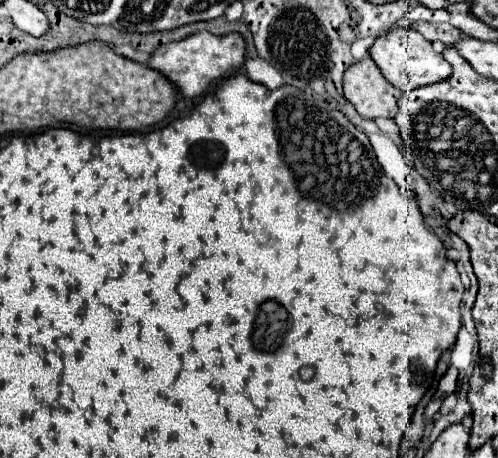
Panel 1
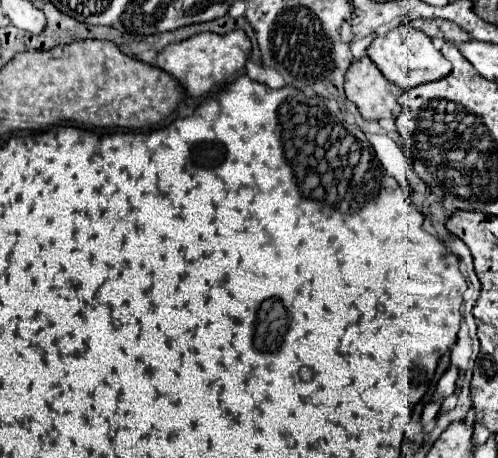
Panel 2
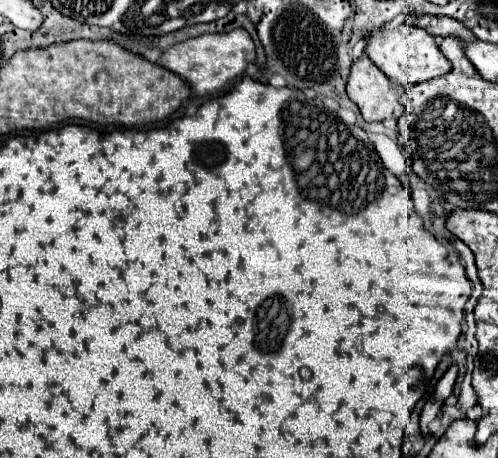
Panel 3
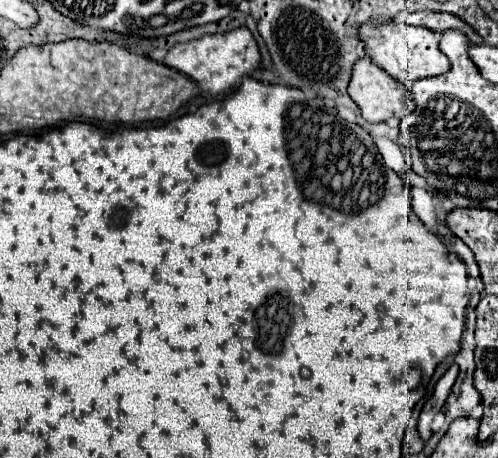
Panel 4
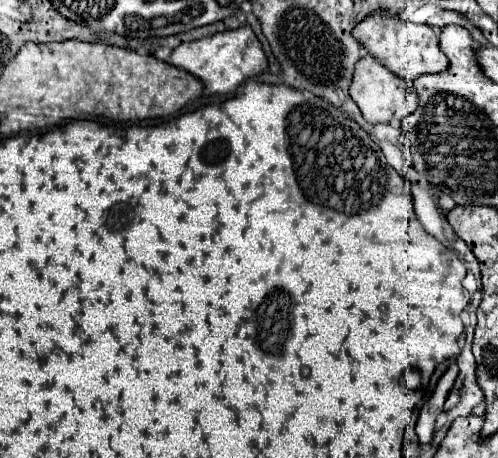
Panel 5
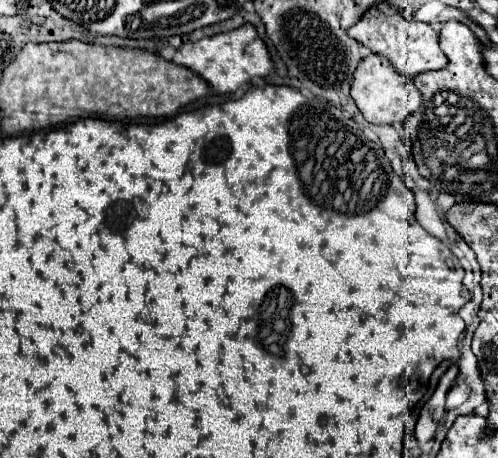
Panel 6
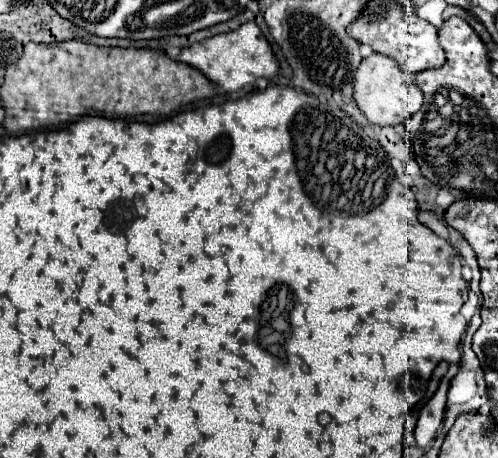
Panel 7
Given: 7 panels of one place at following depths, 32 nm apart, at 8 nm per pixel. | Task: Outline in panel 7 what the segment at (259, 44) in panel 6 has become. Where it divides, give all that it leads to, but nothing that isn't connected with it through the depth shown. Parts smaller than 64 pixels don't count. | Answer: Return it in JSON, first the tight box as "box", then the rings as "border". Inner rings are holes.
{"box":[176,22,278,94],"border":[[[246,22],[232,32],[218,34],[202,42],[184,46],[182,52],[176,56],[176,60],[186,62],[188,66],[200,70],[212,84],[216,84],[220,90],[228,94],[252,88],[256,86],[258,80],[270,80],[278,72],[278,62],[270,50],[270,44],[262,38],[254,22]]]}

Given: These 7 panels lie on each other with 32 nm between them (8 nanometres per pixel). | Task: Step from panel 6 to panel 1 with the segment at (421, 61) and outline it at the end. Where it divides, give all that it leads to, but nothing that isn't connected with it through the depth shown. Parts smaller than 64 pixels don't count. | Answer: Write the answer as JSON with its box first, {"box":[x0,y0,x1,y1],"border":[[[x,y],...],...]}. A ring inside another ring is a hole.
{"box":[370,28,452,92],"border":[[[404,28],[390,30],[388,34],[384,34],[384,38],[378,36],[370,48],[370,56],[376,62],[376,66],[380,68],[382,76],[390,84],[400,88],[402,92],[412,92],[420,86],[436,84],[440,80],[446,80],[452,74],[450,64],[440,54],[436,54],[432,44],[428,40],[424,40],[422,34],[412,32],[412,30],[404,30]]]}

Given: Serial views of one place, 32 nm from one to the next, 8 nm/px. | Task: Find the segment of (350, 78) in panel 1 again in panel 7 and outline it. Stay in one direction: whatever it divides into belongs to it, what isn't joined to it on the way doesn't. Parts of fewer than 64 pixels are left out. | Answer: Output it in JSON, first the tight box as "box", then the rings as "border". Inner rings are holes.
{"box":[354,54,422,126],"border":[[[370,54],[364,58],[356,70],[354,80],[354,100],[368,122],[378,126],[394,126],[404,122],[408,116],[416,114],[422,106],[422,92],[416,86],[414,78],[406,72],[400,72],[400,66],[382,54]]]}

